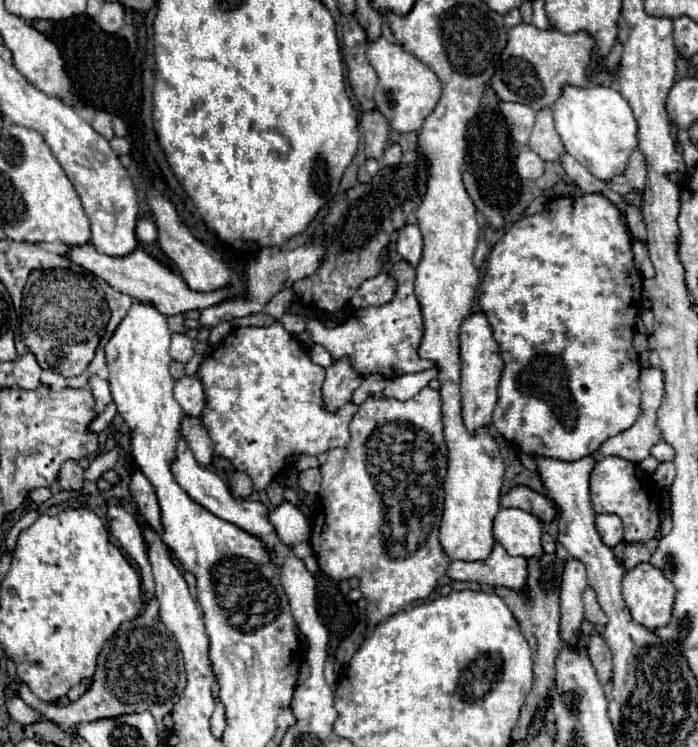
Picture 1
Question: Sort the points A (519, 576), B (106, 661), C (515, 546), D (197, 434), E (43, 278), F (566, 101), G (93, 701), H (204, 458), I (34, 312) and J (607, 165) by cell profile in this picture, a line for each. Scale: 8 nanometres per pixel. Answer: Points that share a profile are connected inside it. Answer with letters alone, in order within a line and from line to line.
A
B G
C
D H
E I
F J

